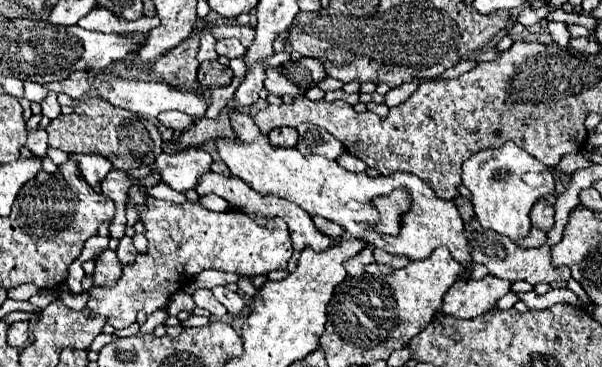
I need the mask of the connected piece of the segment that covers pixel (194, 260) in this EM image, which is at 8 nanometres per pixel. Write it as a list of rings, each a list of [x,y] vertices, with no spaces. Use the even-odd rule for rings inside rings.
[[[156,198],[146,200],[144,216],[140,218],[144,224],[144,236],[148,238],[146,254],[138,254],[132,264],[126,264],[122,276],[112,288],[90,288],[86,308],[106,318],[106,322],[114,328],[126,328],[136,320],[138,312],[152,314],[156,310],[164,310],[170,304],[170,298],[182,286],[184,278],[190,278],[206,268],[216,268],[224,272],[236,272],[242,276],[258,276],[268,274],[270,270],[284,270],[286,262],[292,256],[292,242],[284,220],[270,220],[266,226],[258,226],[252,222],[244,212],[228,210],[228,212],[212,212],[206,210],[202,204],[172,204]]]

